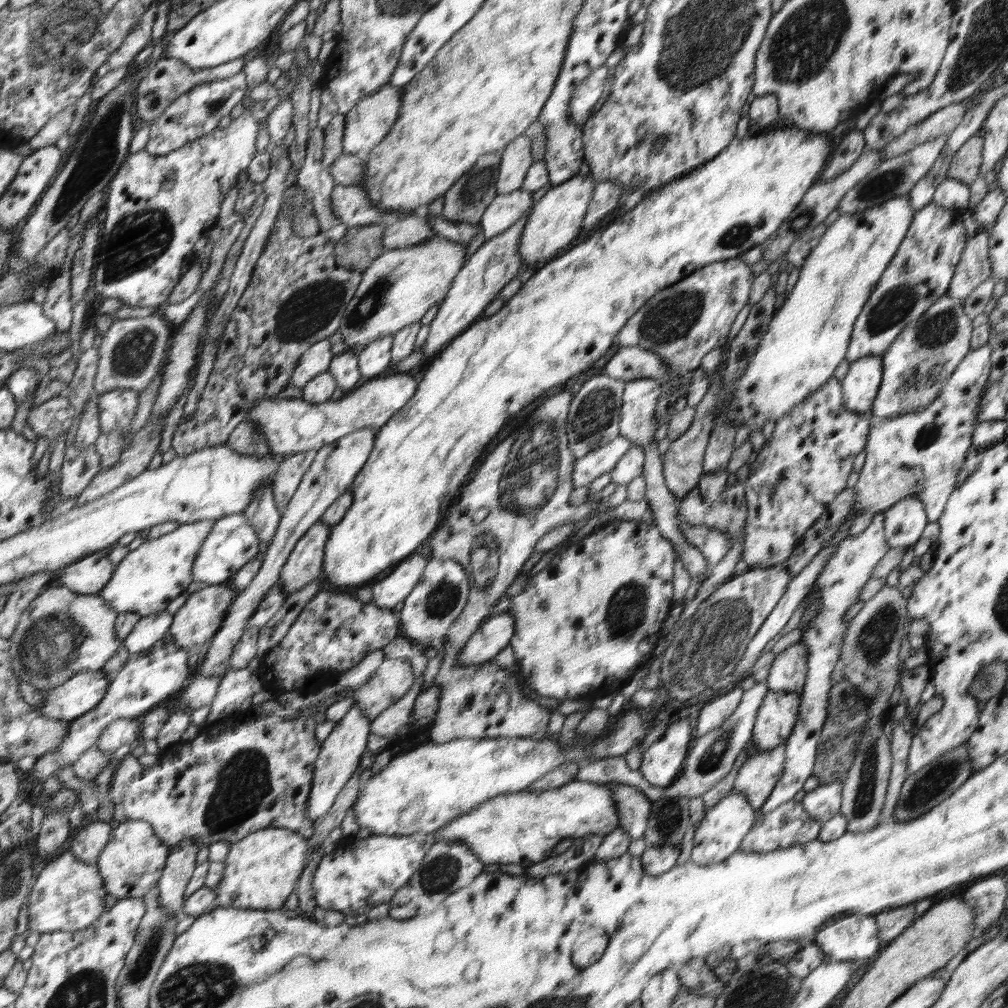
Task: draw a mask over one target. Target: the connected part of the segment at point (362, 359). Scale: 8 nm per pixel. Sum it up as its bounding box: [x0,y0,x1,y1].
[358,334,394,379]

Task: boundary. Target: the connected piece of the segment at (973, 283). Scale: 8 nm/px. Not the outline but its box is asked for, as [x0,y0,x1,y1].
[947,229,991,300]

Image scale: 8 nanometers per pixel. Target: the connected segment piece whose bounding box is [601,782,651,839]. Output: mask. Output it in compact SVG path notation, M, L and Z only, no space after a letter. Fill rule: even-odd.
M604 782L601 785L610 790L619 814L619 827L632 839L642 837L650 816L649 799L636 787L623 782Z

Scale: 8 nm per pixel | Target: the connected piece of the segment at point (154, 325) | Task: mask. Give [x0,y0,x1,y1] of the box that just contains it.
[95,313,175,396]

